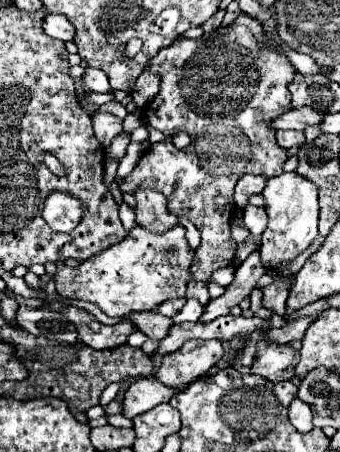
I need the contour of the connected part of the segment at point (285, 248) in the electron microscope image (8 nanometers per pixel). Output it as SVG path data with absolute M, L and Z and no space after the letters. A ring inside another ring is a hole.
M284 172L268 180L262 196L268 204L268 226L260 240L260 258L266 274L276 278L280 276L284 262L292 262L298 254L302 254L318 234L318 186L296 172Z

